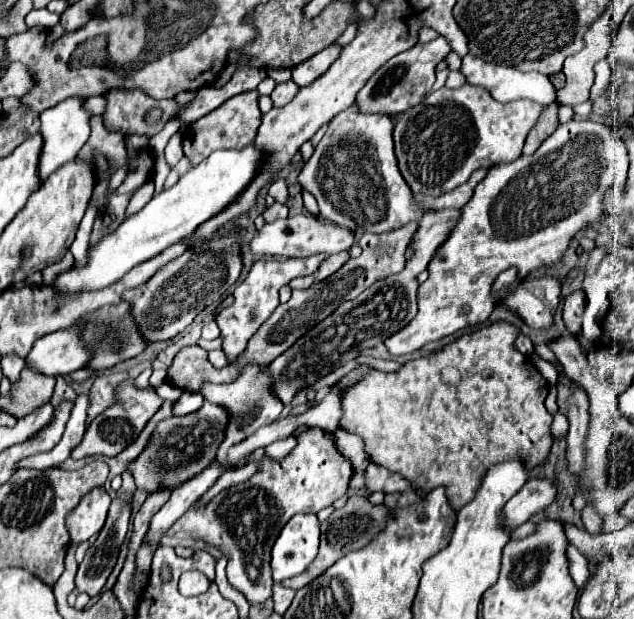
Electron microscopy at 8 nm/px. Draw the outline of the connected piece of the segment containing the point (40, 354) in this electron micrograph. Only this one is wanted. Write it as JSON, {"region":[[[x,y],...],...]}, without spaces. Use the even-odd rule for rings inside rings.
{"region":[[[76,327],[40,337],[26,355],[26,369],[46,377],[64,377],[82,369],[88,359],[90,349],[80,339],[80,327]]]}

